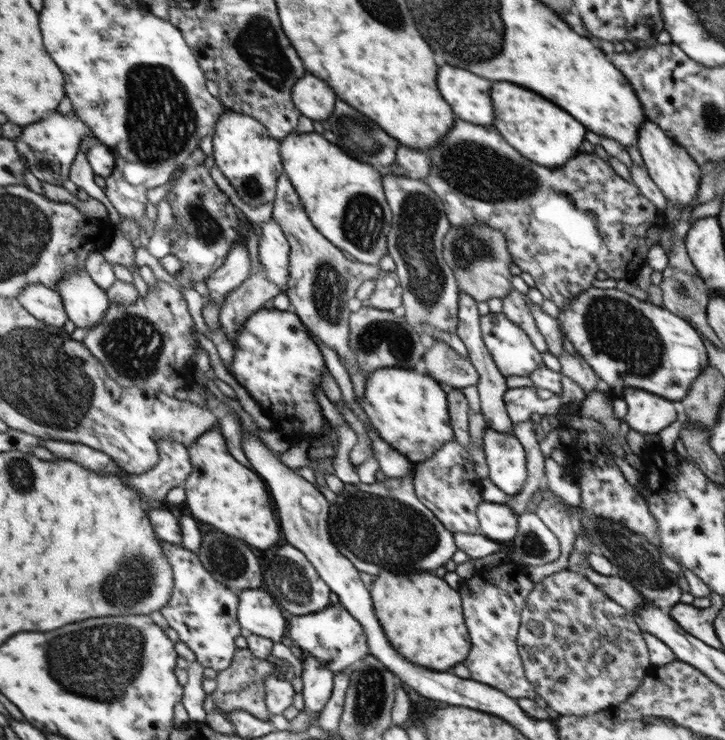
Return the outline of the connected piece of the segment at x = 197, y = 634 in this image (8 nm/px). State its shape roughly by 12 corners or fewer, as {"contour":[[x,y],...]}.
{"contour":[[162,540],[174,572],[161,610],[204,668],[228,668],[246,634],[238,594]]}

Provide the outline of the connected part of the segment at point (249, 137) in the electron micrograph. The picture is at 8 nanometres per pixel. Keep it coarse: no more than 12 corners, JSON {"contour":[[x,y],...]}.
{"contour":[[226,109],[215,166],[251,208],[275,199],[279,139]]}

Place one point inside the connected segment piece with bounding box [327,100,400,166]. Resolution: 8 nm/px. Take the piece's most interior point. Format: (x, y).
(359, 136)

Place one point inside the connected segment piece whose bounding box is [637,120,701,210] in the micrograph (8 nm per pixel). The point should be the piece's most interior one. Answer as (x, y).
(675, 173)

